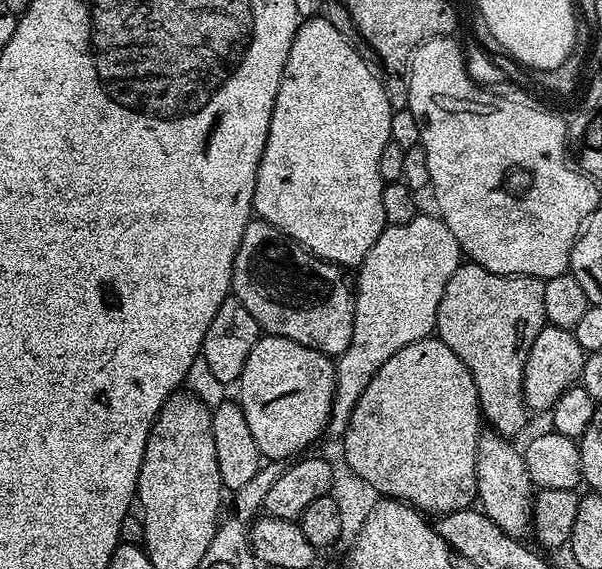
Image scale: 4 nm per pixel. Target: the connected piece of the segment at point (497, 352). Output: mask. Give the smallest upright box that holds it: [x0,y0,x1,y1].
[436,260,547,439]

